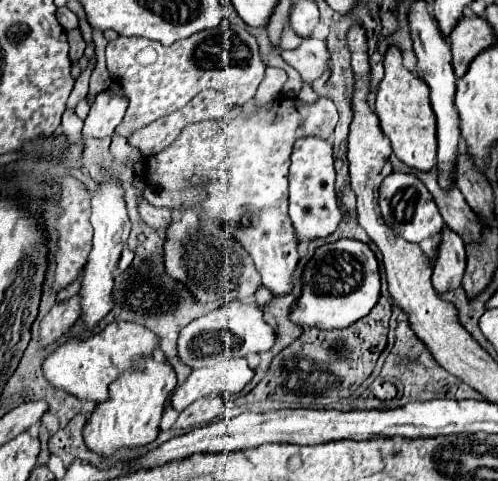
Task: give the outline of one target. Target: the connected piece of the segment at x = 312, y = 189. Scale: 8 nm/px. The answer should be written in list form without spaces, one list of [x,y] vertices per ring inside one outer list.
[[[300,137],[292,149],[292,165],[288,173],[290,183],[290,219],[294,225],[298,245],[310,243],[314,239],[330,237],[340,221],[342,209],[336,197],[336,171],[334,171],[334,157],[332,157],[332,139],[320,137]]]

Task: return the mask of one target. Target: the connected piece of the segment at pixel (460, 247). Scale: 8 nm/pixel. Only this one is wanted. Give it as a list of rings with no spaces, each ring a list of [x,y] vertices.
[[[442,229],[442,243],[438,249],[438,259],[434,263],[432,285],[438,295],[460,287],[466,269],[464,241],[450,229]]]

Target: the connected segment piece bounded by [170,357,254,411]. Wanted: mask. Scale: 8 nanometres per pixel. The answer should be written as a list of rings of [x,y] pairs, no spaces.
[[[222,359],[214,367],[192,369],[188,379],[174,389],[170,403],[176,411],[184,411],[196,399],[208,395],[236,395],[246,383],[254,377],[254,371],[248,367],[246,359]]]

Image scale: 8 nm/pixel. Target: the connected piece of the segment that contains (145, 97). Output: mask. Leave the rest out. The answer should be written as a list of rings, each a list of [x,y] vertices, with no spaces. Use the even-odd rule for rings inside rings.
[[[216,27],[200,31],[188,39],[180,39],[170,47],[142,37],[116,37],[106,45],[106,69],[130,99],[124,121],[118,133],[130,135],[148,123],[170,115],[184,107],[194,95],[204,89],[216,89],[232,97],[236,105],[250,101],[264,77],[256,39],[238,27]]]

